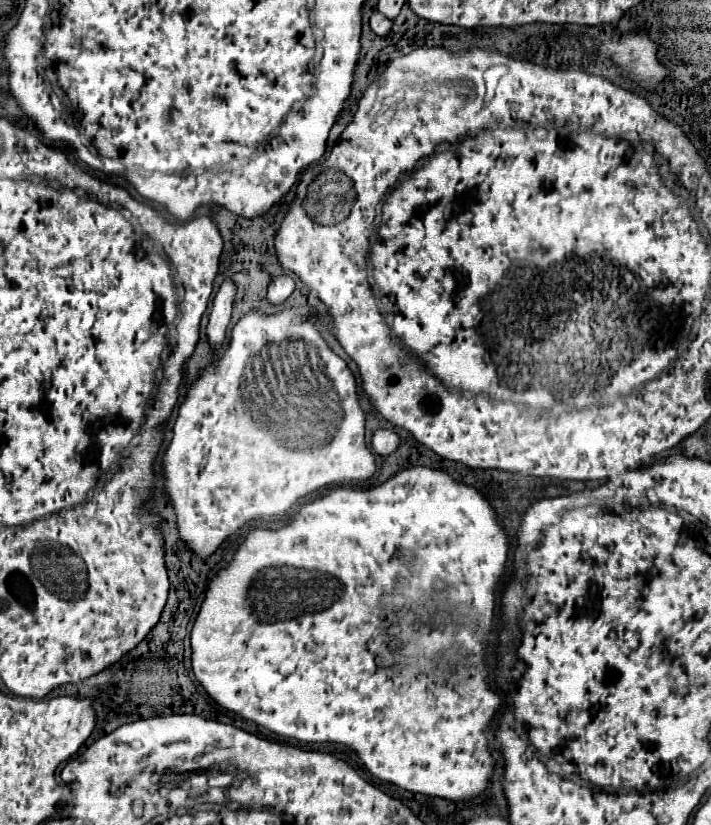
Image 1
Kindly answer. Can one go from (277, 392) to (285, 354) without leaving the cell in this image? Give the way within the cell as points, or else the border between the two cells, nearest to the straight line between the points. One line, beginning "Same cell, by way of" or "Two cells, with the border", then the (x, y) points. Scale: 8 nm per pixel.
Same cell, by way of (286, 378)

